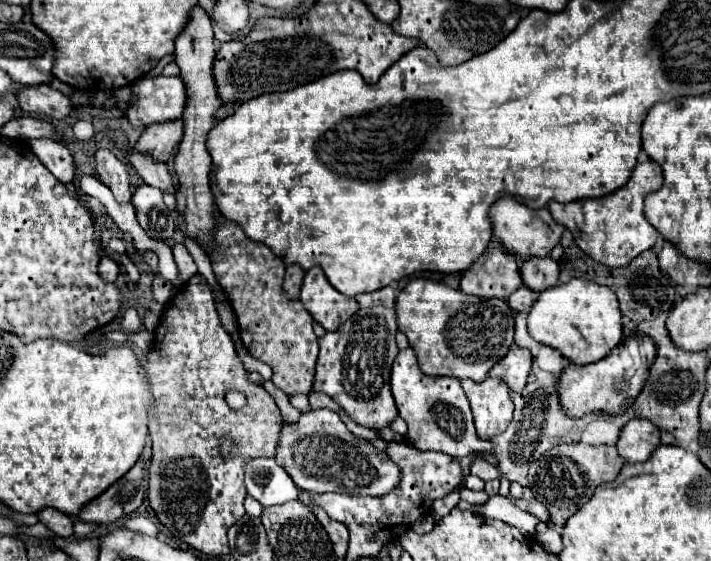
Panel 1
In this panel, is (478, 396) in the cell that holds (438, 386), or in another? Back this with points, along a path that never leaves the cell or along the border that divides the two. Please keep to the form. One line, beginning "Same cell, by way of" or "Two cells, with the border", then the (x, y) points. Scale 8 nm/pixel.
Two cells, with the border (460, 380), (461, 387), (464, 389), (465, 395), (467, 396), (467, 399), (470, 403), (476, 434), (479, 436), (479, 439), (490, 440)

